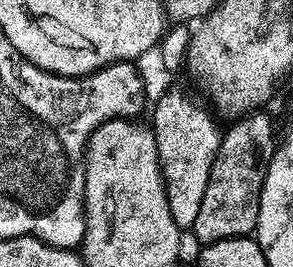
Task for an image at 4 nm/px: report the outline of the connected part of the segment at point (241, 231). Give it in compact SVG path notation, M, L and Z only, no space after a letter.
M260 109L241 115L228 126L231 127L228 131L226 128L222 132L213 169L209 169L209 185L205 185L205 197L201 200L201 209L193 228L200 244L242 239L254 232L267 161L277 143L277 131L275 135L275 127L267 113Z

